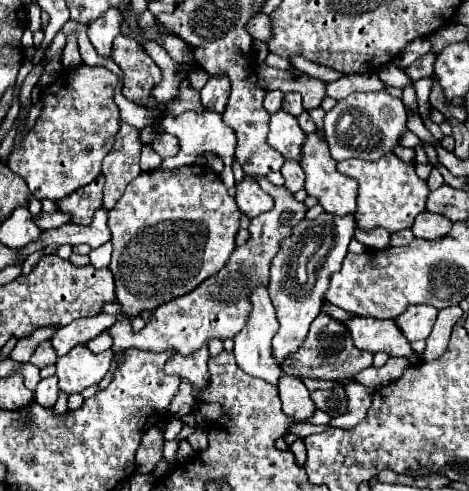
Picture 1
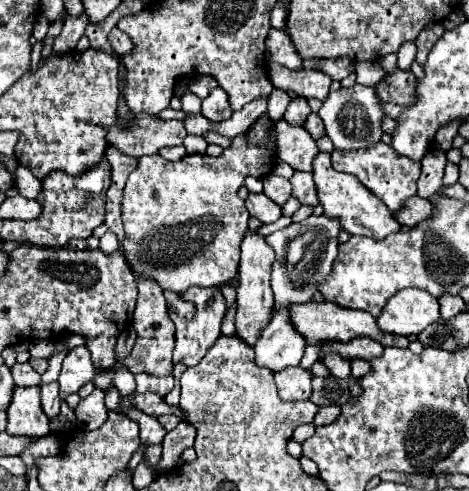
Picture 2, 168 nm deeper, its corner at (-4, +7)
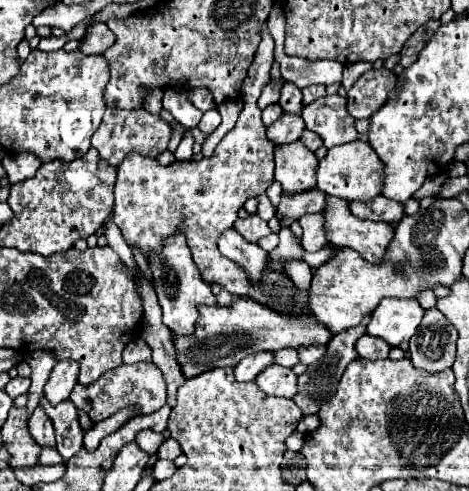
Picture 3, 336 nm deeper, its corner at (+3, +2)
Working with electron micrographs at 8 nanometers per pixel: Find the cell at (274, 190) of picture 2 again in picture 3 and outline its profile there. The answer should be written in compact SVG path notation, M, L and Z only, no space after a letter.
M261 195L261 197L259 197L259 211L257 211L257 215L259 215L263 221L269 221L269 219L275 215L275 209L273 209L273 205L269 203L267 195Z

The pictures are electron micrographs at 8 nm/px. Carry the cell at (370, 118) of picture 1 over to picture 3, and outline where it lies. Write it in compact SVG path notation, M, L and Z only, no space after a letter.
M327 95L303 109L307 129L317 133L327 149L357 139L355 119L345 111L345 101L341 95Z

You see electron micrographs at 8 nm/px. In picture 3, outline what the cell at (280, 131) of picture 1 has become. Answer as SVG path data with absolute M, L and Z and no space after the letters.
M295 141L293 145L281 145L281 149L275 149L275 181L281 183L283 193L287 193L289 197L317 187L315 169L315 153L305 149L301 141Z

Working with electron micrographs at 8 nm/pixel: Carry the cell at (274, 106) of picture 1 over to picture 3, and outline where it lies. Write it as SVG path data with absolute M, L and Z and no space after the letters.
M275 103L275 105L269 105L269 107L263 109L263 123L265 123L265 125L271 125L271 123L277 121L281 115L283 115L281 105L277 105L277 103Z

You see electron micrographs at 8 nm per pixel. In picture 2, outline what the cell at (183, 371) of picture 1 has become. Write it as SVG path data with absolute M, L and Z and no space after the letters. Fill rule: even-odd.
M190 288L188 292L182 292L180 296L184 296L184 300L192 300L198 310L196 310L196 316L192 320L180 320L180 316L170 314L170 318L176 324L176 348L174 348L172 362L174 364L182 362L186 366L196 366L206 356L208 348L220 336L220 324L222 324L222 318L226 314L226 302L224 302L224 296L214 288ZM210 298L214 298L212 306L208 306Z

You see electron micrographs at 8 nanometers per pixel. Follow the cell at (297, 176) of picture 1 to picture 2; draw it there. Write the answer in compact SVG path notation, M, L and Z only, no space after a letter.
M296 170L296 172L292 174L292 178L290 178L290 184L292 184L292 194L294 194L302 204L312 204L312 206L318 204L316 186L314 186L314 180L312 180L312 172Z

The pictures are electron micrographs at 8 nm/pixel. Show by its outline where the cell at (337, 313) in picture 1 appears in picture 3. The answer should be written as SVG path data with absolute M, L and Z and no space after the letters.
M284 259L284 268L301 291L309 290L312 273L307 263L301 260Z

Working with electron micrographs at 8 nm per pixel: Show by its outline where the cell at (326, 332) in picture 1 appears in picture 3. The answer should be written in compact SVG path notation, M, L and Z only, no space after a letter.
M363 335L357 345L355 345L359 357L363 359L371 359L371 361L377 361L377 359L387 359L391 347L387 345L387 341L379 339L379 337L371 337L371 335Z

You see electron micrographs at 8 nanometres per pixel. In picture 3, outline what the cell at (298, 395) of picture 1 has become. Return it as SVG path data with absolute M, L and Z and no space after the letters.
M269 365L267 369L263 369L255 383L259 385L259 389L267 395L275 395L275 397L293 397L293 393L297 393L297 375L281 365Z

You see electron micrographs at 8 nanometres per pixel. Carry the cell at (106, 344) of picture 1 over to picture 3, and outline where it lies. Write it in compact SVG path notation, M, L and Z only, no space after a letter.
M33 351L25 355L25 361L31 365L33 373L31 373L31 386L28 391L27 420L30 419L35 408L39 404L39 399L43 395L43 385L51 373L51 369L55 367L55 357L51 357L47 351Z

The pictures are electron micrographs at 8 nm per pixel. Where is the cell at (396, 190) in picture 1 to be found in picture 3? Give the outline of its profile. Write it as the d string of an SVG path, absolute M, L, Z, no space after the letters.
M351 141L329 149L327 157L321 159L317 167L317 189L347 201L369 201L377 197L381 193L381 161L377 161L377 153L363 141Z

